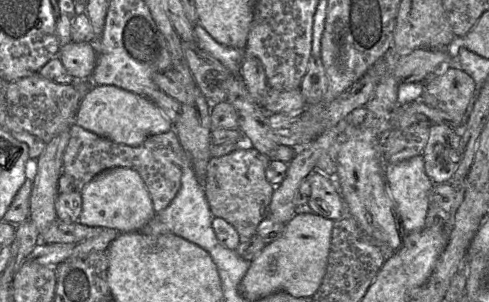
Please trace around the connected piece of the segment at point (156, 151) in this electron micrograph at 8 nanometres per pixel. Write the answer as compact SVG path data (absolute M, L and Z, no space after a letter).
M75 123L70 127L69 141L63 155L63 174L73 178L75 190L81 190L104 171L114 168L135 170L142 178L155 213L166 209L181 187L186 152L174 129L147 138L139 146L126 146L100 137Z

